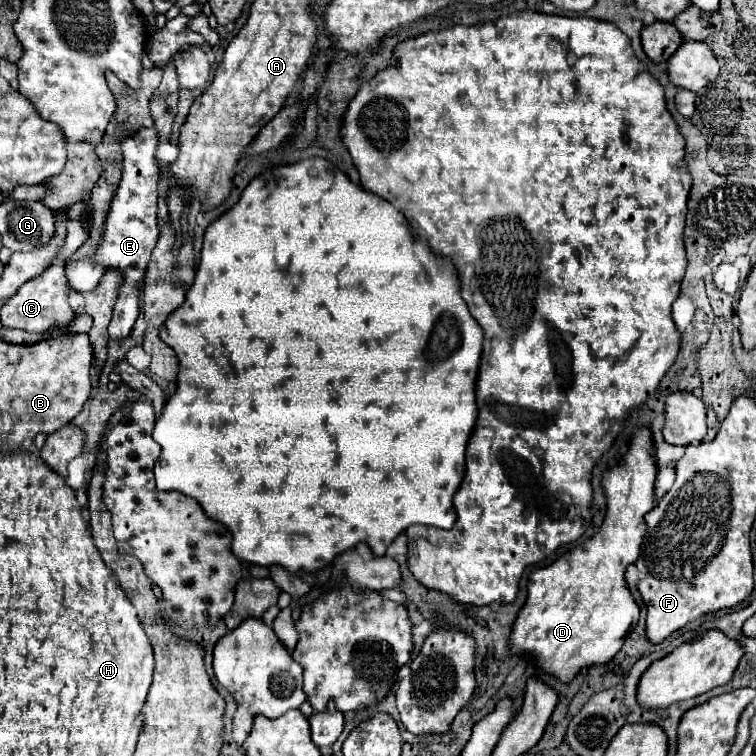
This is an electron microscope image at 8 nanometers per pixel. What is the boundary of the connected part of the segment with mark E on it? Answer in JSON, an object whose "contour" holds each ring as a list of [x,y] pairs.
{"contour":[[[140,128],[132,136],[126,136],[120,140],[122,148],[122,180],[112,196],[110,210],[104,220],[104,234],[102,240],[94,252],[94,256],[84,260],[74,260],[66,264],[66,278],[72,290],[76,292],[90,292],[98,286],[100,278],[106,274],[108,268],[118,270],[122,274],[122,284],[118,292],[118,300],[114,306],[114,316],[110,322],[110,338],[126,338],[134,322],[140,314],[140,288],[138,284],[144,282],[146,268],[150,262],[150,254],[158,242],[158,162],[156,162],[156,146],[158,146],[158,134],[154,128]]]}

